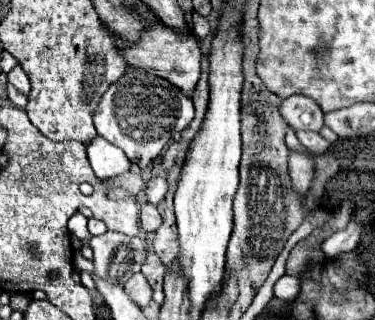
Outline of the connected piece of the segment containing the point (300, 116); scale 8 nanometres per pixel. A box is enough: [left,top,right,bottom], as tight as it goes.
[280,96,324,132]

